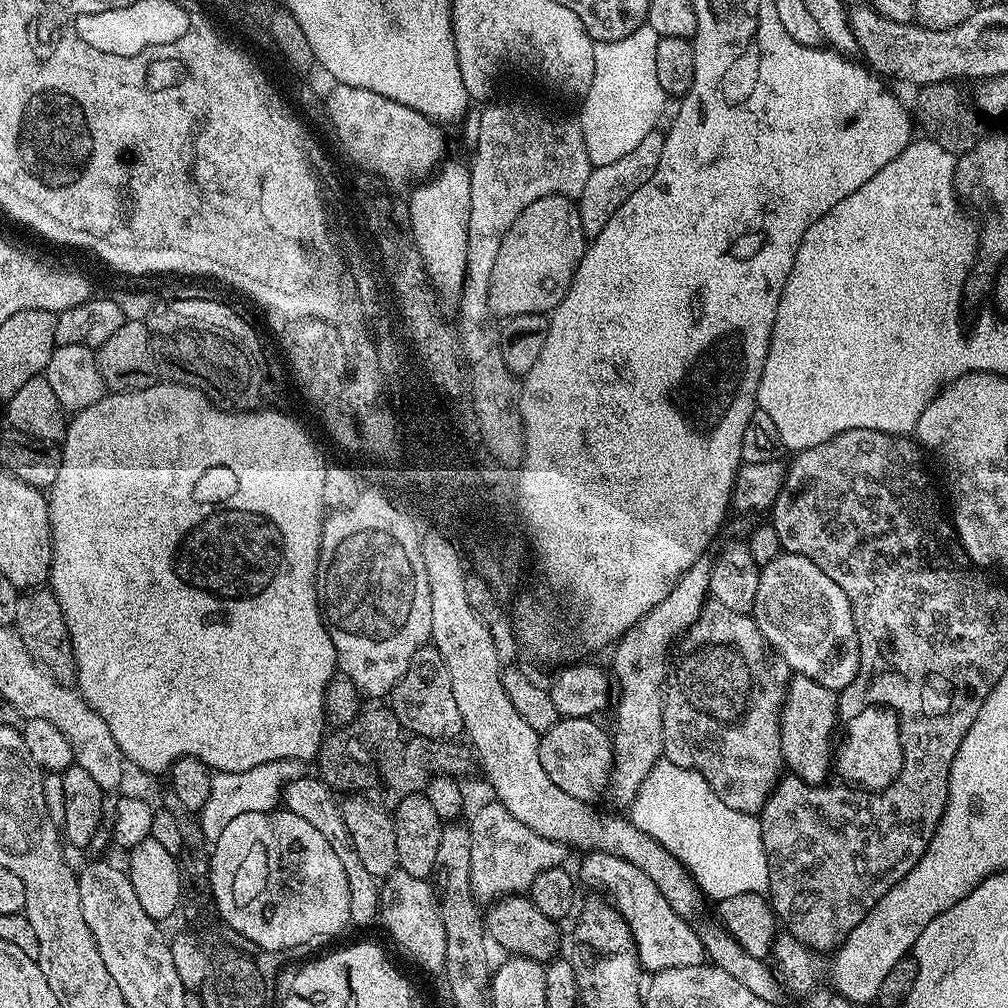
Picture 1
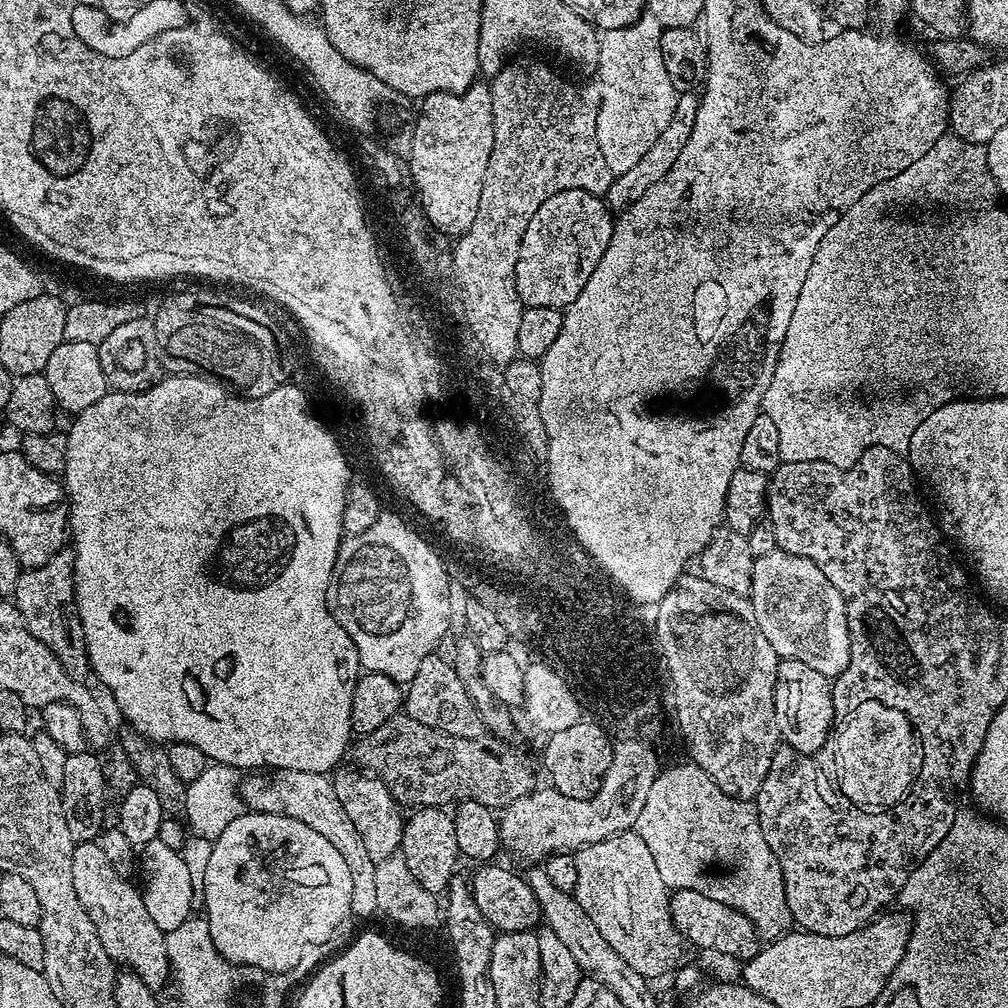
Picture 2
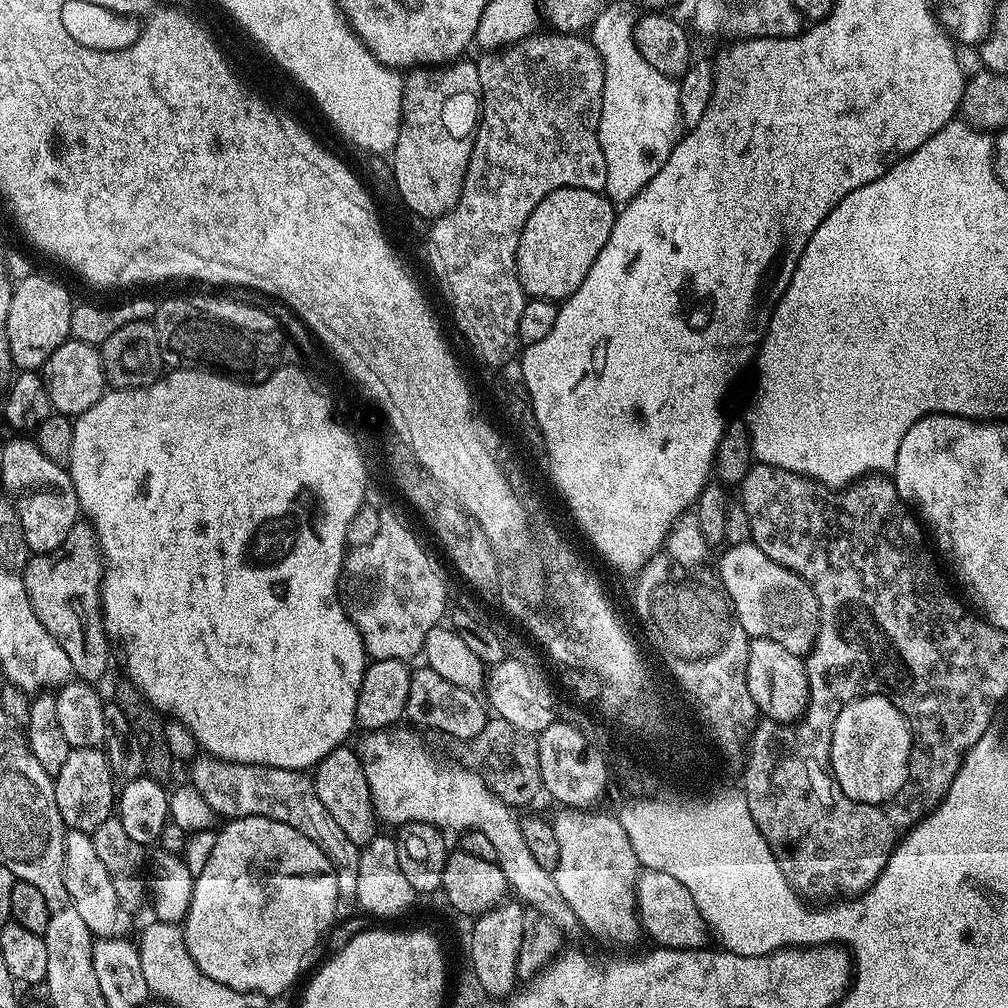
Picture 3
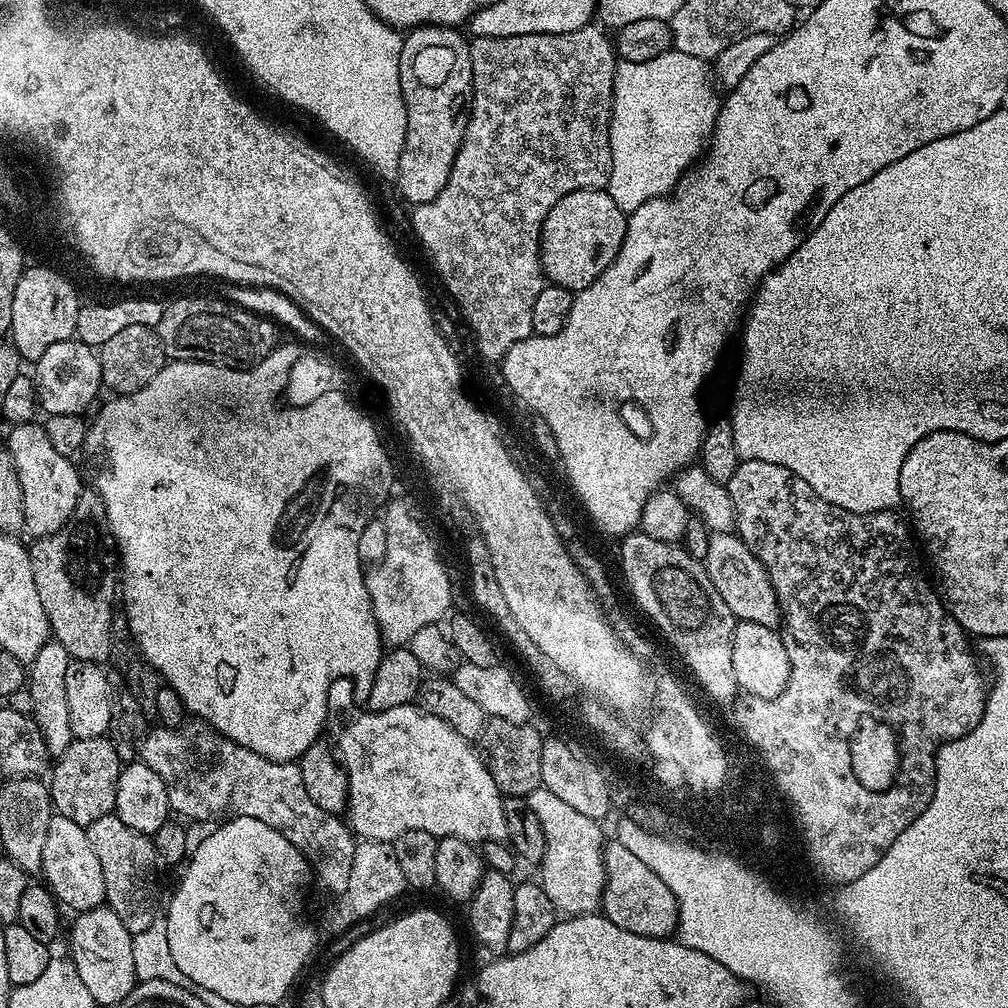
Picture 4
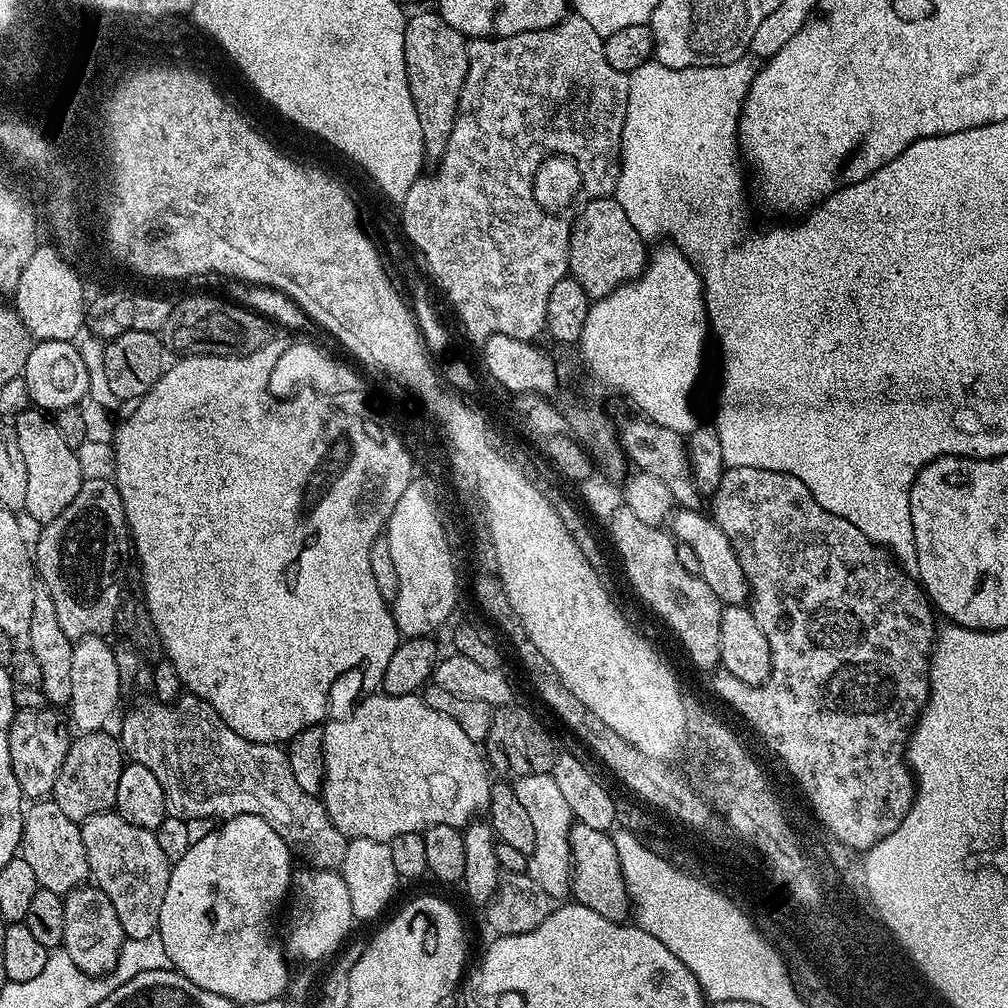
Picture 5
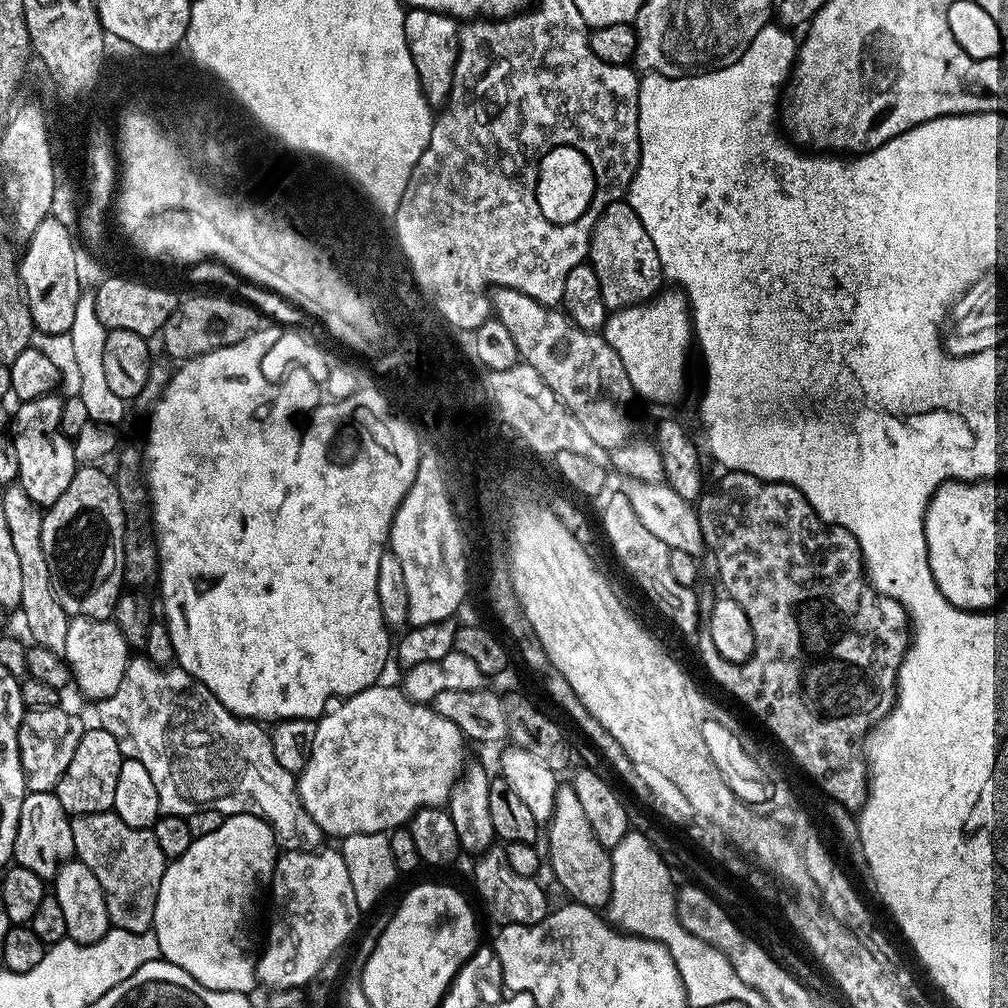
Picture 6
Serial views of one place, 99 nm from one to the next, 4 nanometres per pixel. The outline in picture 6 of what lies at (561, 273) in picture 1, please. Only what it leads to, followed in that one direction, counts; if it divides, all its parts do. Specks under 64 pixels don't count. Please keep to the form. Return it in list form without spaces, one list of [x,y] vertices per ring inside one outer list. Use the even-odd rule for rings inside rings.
[[[627,199],[606,206],[598,218],[588,247],[588,260],[598,274],[598,286],[609,310],[645,303],[653,299],[665,283],[662,262],[658,262],[658,250],[654,250],[654,242],[650,242],[646,226],[642,226]]]

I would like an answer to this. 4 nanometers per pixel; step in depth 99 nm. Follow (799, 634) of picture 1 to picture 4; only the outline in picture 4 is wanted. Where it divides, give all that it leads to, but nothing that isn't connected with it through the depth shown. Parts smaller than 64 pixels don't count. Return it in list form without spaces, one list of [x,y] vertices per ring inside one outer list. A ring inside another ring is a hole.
[[[709,535],[708,551],[704,553],[702,563],[708,569],[710,582],[718,586],[718,594],[726,598],[726,606],[730,606],[737,621],[758,622],[758,626],[767,628],[776,628],[781,623],[782,604],[778,599],[776,587],[772,585],[772,579],[764,569],[764,563],[747,548],[739,535]]]

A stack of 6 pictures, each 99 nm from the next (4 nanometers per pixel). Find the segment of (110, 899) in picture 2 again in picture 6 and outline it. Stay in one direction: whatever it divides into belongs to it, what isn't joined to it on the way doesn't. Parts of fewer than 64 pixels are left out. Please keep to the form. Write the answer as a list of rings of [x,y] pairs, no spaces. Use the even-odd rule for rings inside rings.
[[[28,792],[22,802],[22,814],[18,814],[18,834],[14,838],[14,850],[12,851],[15,863],[26,870],[34,870],[38,878],[45,882],[55,877],[56,871],[65,860],[71,860],[74,856],[74,834],[72,833],[72,821],[68,811],[58,802],[55,792]]]

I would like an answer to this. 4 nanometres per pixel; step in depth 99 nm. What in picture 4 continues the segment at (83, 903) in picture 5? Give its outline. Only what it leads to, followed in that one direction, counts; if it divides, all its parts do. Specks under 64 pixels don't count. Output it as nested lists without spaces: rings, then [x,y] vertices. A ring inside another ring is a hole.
[[[107,906],[91,908],[79,913],[72,924],[71,965],[79,983],[87,990],[97,1005],[115,1006],[130,990],[134,990],[138,977],[134,970],[134,946],[132,935],[122,926],[122,918]]]

